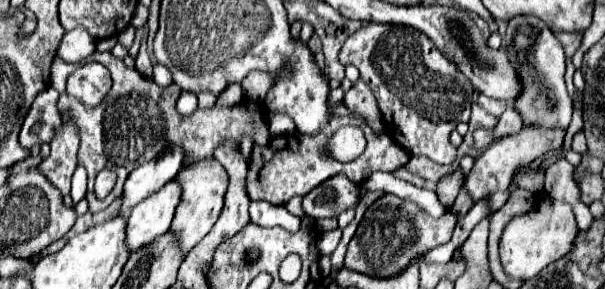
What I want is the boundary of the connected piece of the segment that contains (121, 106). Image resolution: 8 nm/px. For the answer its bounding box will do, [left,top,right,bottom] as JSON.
[50,52,270,214]

